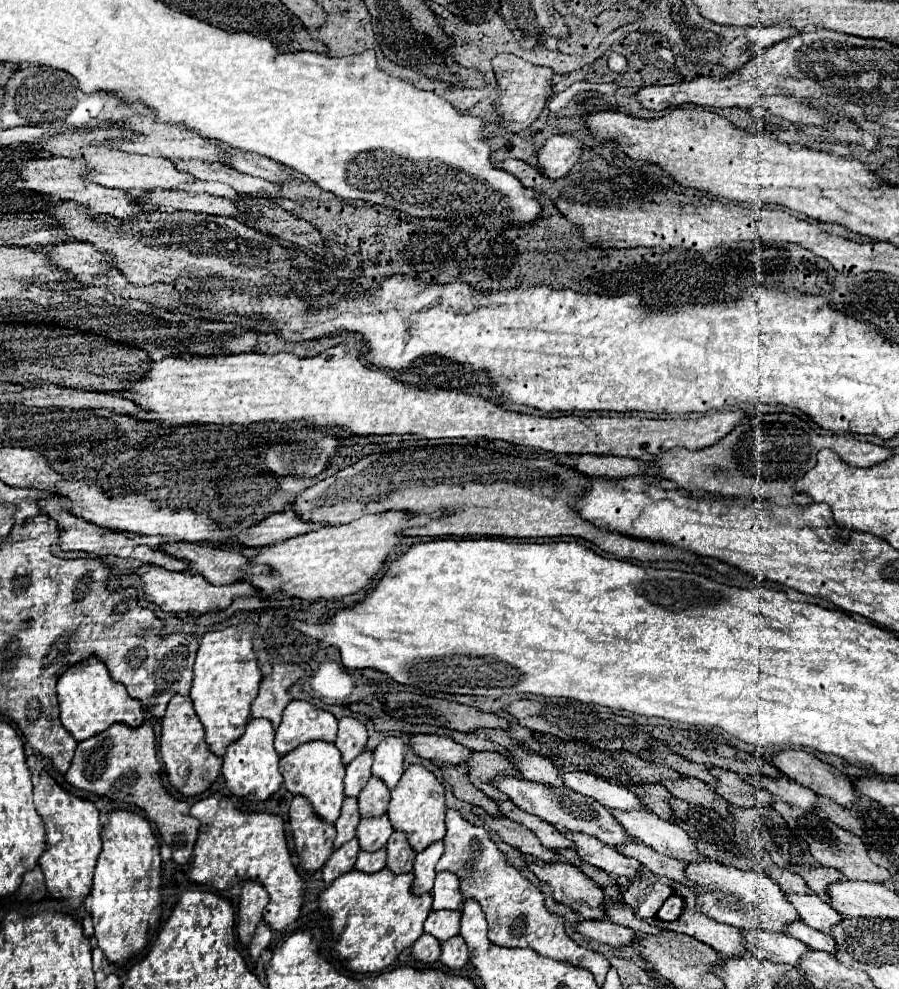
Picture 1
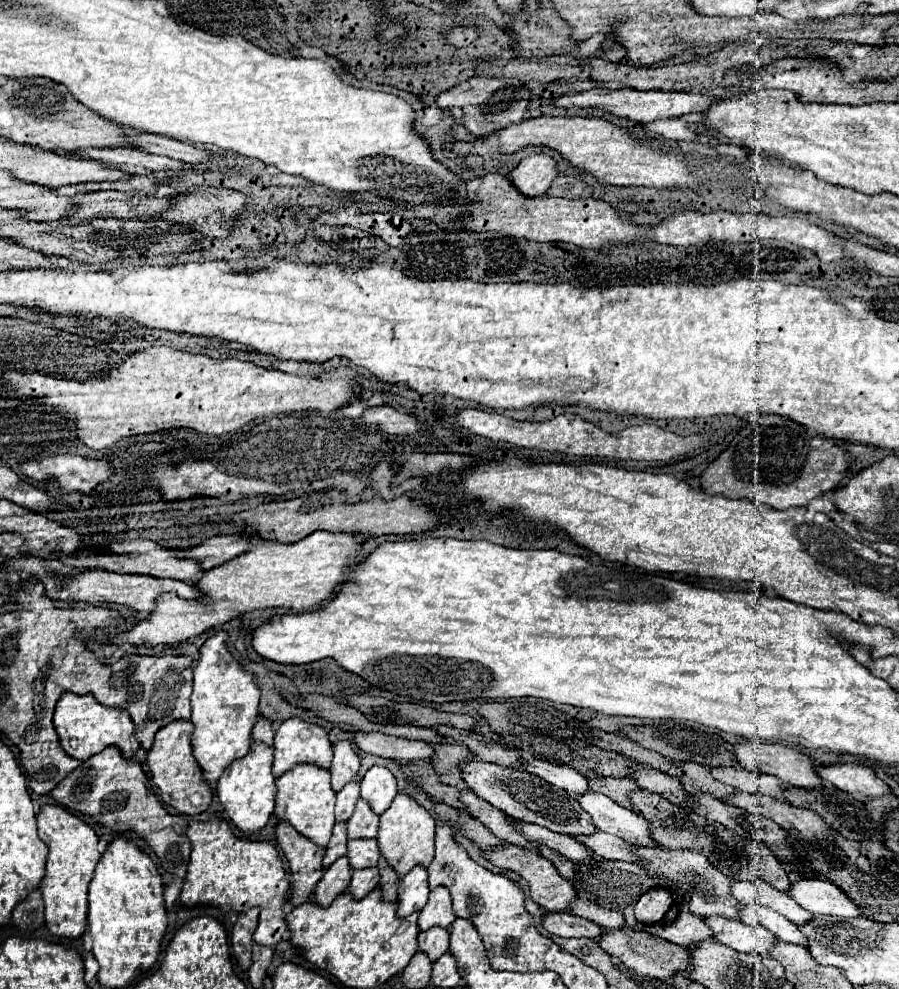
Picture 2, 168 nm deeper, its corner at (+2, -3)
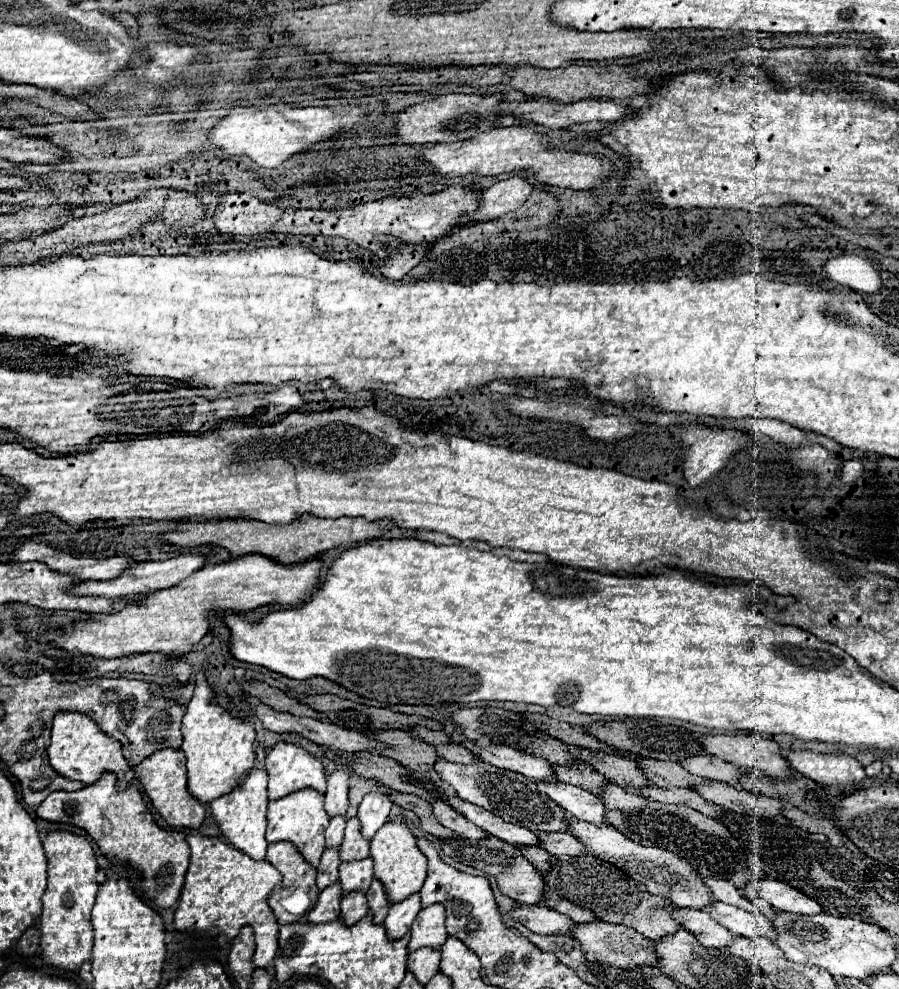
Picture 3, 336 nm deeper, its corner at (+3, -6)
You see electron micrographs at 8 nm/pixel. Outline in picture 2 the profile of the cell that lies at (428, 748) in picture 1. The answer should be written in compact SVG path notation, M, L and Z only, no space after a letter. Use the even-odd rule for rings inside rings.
M355 733L355 743L361 751L373 753L379 757L389 757L399 763L411 763L411 761L431 761L433 759L433 747L425 741L411 741L401 737L391 737L383 733Z

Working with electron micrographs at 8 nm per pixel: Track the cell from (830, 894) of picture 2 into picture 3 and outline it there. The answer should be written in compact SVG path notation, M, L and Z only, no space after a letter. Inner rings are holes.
M758 878L758 880L750 882L742 890L742 894L750 900L764 900L774 910L780 910L780 912L794 912L794 914L822 912L822 906L816 900L810 900L800 890L796 890L784 882L776 882L776 880Z

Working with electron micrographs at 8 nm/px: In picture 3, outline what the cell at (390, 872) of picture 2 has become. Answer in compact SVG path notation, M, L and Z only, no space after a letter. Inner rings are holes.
M374 880L370 884L370 890L366 892L368 908L370 908L370 914L372 914L374 924L382 924L384 918L386 918L386 914L388 914L388 908L390 908L390 904L388 904L388 900L386 900L386 896L384 896L382 890L384 890L382 884L378 880Z

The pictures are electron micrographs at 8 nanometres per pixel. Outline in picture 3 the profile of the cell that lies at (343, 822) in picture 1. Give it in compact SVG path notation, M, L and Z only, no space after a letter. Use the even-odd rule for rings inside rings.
M326 848L320 860L320 866L316 868L316 884L320 890L326 886L332 886L338 880L338 866L340 866L340 856L338 848Z

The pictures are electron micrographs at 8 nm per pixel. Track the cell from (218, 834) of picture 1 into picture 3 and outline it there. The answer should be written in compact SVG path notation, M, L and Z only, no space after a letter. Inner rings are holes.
M190 834L186 836L186 842L190 844L192 854L174 914L174 928L178 932L198 932L204 936L224 934L226 938L236 938L242 926L252 926L256 938L252 962L256 968L268 968L278 950L280 928L268 906L268 894L280 882L280 872L276 872L276 868L272 868L268 862L250 860L246 854L220 838ZM212 928L218 928L220 932L208 932Z

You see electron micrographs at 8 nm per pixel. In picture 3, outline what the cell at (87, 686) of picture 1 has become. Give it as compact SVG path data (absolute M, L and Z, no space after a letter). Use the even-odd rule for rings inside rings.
M78 712L54 716L52 742L48 748L48 762L60 776L66 776L70 780L78 780L86 786L98 782L100 776L106 772L116 774L116 778L118 778L116 786L120 790L130 786L134 780L134 770L124 760L120 746L110 736L104 736L100 732L100 728L96 728L96 724L92 724L92 720L88 720L88 716L78 714Z

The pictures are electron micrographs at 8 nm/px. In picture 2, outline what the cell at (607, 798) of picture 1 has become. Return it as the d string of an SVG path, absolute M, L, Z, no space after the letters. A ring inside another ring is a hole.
M533 759L533 761L523 761L523 769L529 769L529 773L539 775L551 785L565 789L569 793L575 793L575 795L583 795L591 791L587 777L567 765L555 765L543 759Z

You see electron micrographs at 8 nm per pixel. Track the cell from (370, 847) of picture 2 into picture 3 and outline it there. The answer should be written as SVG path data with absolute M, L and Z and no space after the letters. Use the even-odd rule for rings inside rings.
M372 858L368 860L354 860L354 862L342 862L340 864L340 886L342 894L352 892L366 892L370 888L370 882L374 878L372 872Z

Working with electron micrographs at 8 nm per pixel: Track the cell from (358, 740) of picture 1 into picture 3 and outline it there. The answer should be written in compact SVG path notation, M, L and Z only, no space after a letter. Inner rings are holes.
M336 770L328 776L328 790L326 790L326 812L330 818L346 816L348 808L348 780L350 774Z

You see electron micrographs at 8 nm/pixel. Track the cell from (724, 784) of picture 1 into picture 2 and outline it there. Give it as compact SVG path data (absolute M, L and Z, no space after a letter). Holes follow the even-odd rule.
M679 763L679 767L683 769L683 787L687 793L695 795L695 793L709 793L715 799L721 799L725 803L729 803L729 799L733 797L735 789L731 789L729 785L713 779L711 771L699 763Z

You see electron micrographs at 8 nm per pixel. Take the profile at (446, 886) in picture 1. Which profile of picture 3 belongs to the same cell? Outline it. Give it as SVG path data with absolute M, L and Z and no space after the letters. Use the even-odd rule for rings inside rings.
M432 904L428 908L422 908L422 912L416 916L412 932L410 932L410 944L408 950L418 948L434 948L438 950L446 942L448 934L444 928L444 906Z

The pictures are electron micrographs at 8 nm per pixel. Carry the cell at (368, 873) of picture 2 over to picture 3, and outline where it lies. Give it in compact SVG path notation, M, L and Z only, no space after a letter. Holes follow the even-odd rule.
M354 892L354 894L348 894L342 898L342 904L340 904L340 920L346 924L346 926L354 926L360 918L364 918L368 914L368 904L366 904L366 896L360 894L360 892Z

